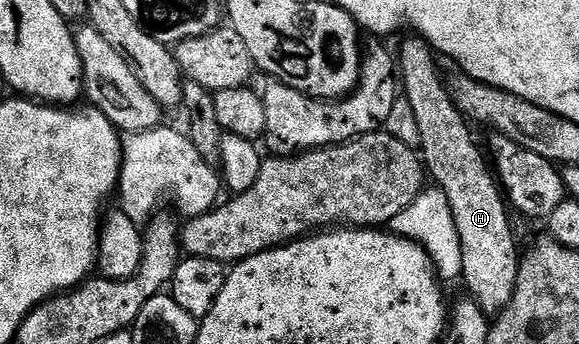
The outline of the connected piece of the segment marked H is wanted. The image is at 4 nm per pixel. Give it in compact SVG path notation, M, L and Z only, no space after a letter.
M410 35L402 50L396 53L400 89L418 128L417 144L425 172L429 180L448 195L448 207L452 207L452 219L456 219L462 252L461 284L466 284L469 300L475 301L486 314L497 315L510 305L518 282L520 252L510 223L511 210L483 146L481 149L474 142L471 122L450 98L447 82L442 82L434 60L436 54L428 42Z

